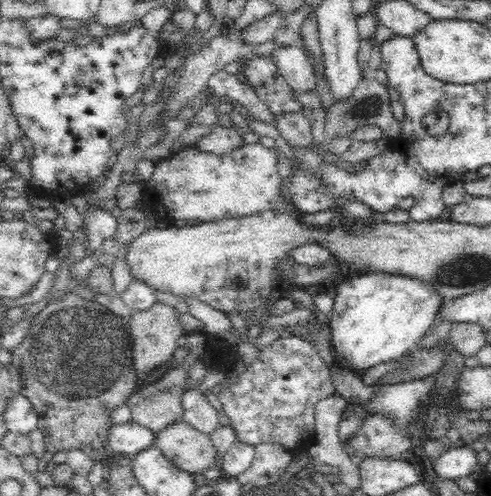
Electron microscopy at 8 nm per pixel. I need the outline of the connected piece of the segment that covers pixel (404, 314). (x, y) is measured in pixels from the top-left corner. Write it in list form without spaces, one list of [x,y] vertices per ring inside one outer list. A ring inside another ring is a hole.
[[[382,272],[351,275],[339,286],[334,298],[332,316],[329,318],[329,329],[332,335],[331,344],[335,352],[344,358],[344,364],[335,360],[340,367],[348,367],[350,371],[362,376],[371,366],[399,360],[413,348],[424,344],[428,334],[439,325],[436,316],[442,300],[445,300],[434,286],[421,282],[410,276],[384,274]]]

